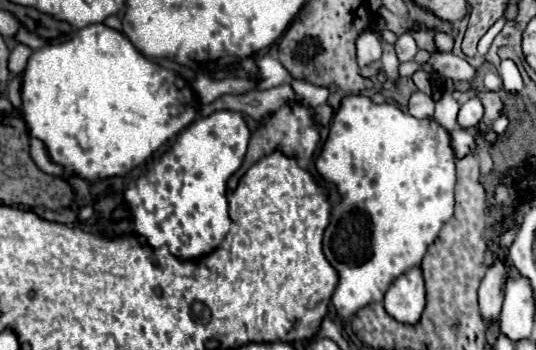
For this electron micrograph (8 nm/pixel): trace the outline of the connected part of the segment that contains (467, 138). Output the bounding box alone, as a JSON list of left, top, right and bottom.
[452,127,486,157]

